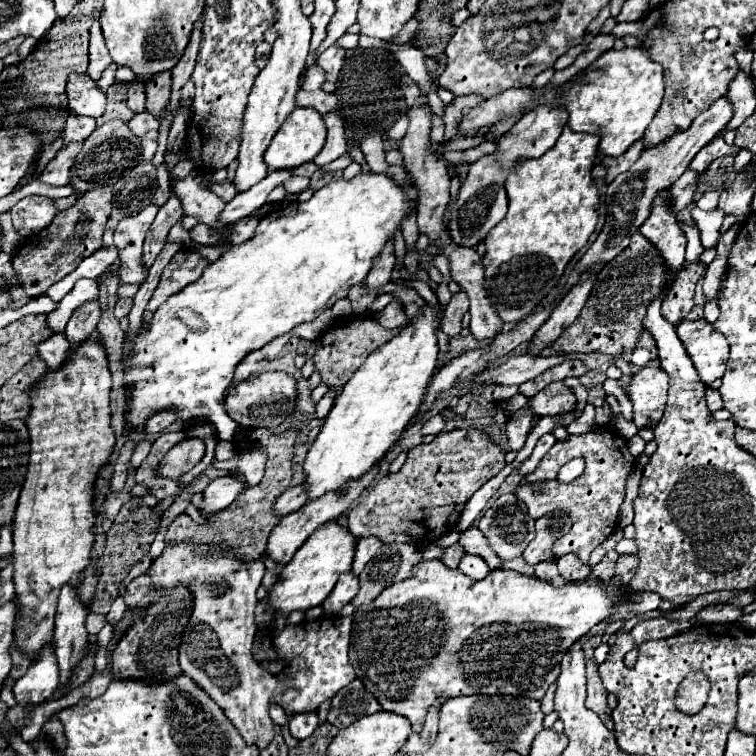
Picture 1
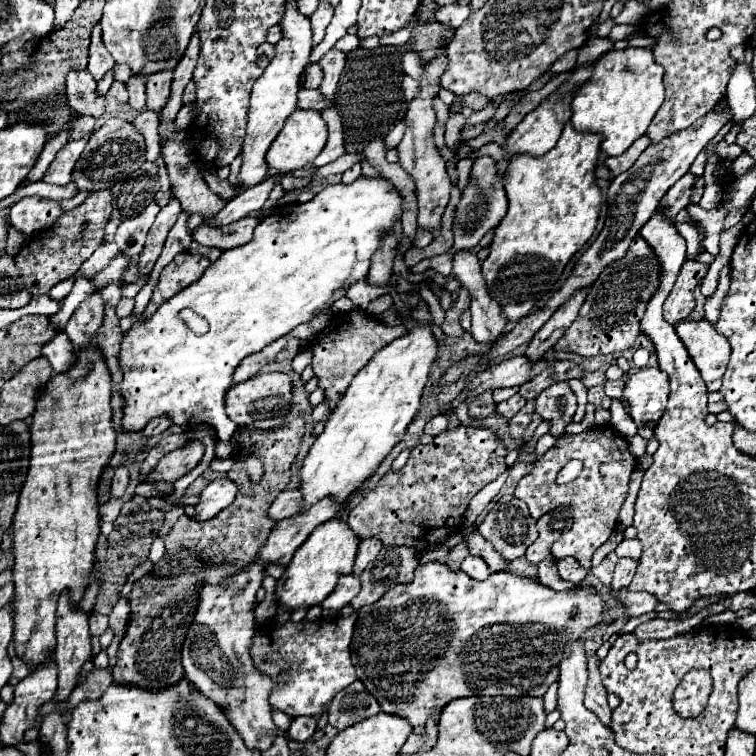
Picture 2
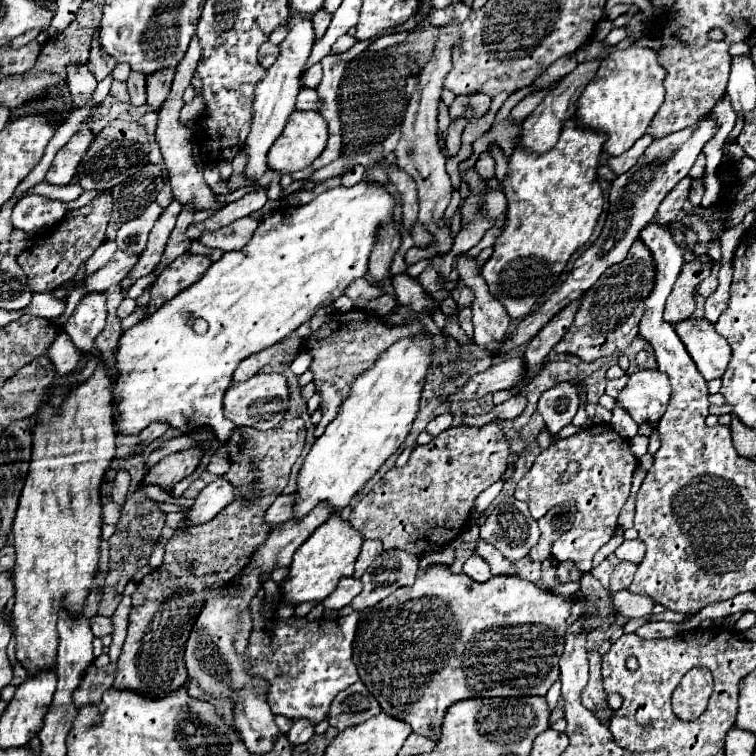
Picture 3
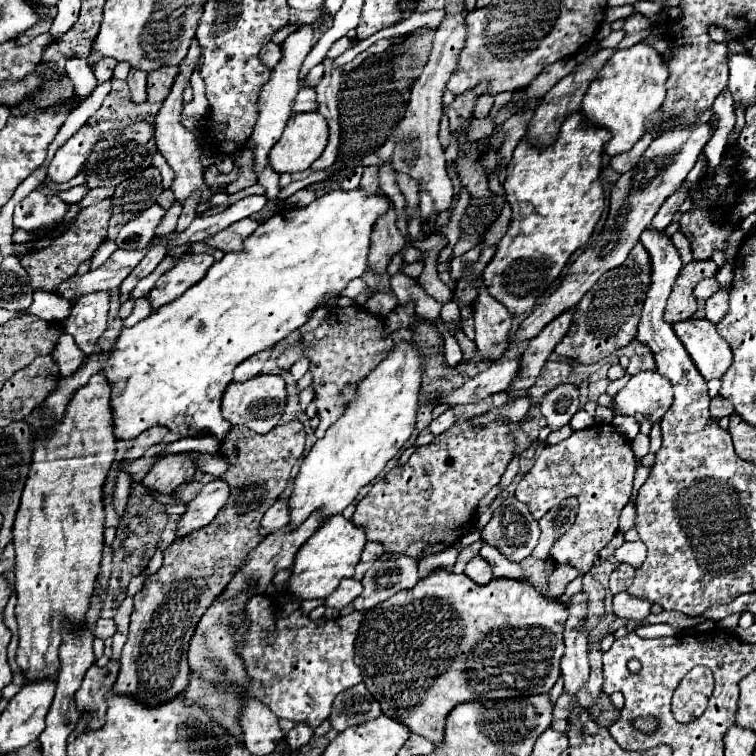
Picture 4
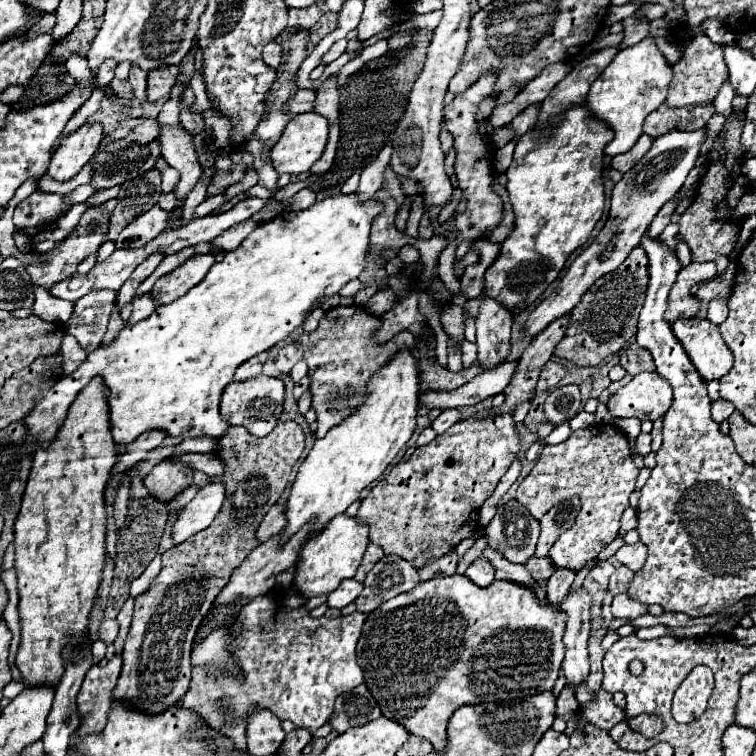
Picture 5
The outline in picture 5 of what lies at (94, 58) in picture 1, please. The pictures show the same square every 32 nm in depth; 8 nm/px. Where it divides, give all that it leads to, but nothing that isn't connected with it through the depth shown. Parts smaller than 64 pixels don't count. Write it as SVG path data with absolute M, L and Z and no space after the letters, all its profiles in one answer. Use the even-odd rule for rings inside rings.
M106 60L106 64L98 68L98 72L96 72L96 82L98 82L100 86L108 84L108 82L114 78L114 68L116 68L117 64L118 62L116 62L116 60Z

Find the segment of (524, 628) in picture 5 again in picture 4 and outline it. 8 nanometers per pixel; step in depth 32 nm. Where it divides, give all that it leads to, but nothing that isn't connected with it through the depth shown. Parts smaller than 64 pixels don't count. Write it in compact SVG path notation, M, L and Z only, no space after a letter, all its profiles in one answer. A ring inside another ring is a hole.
M442 568L432 570L426 578L420 578L414 588L396 592L396 596L390 596L384 600L384 604L378 604L378 608L372 608L364 612L364 620L356 638L356 666L362 672L366 688L372 692L372 696L380 702L382 712L402 724L406 724L414 734L424 736L432 740L436 746L442 742L442 732L444 732L444 720L448 712L468 700L496 700L496 698L518 698L518 696L532 696L532 694L546 694L554 682L560 676L560 658L562 658L562 648L564 648L564 622L568 618L568 606L562 600L552 600L546 594L538 592L530 582L526 580L504 580L504 578L494 578L488 586L480 586L474 580L470 580L466 574L452 574Z

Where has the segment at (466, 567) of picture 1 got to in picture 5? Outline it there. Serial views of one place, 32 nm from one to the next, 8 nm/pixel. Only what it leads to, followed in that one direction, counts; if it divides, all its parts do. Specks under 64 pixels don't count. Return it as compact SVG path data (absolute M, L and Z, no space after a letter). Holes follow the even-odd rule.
M478 558L468 566L466 576L478 586L490 586L494 580L494 568L486 558Z

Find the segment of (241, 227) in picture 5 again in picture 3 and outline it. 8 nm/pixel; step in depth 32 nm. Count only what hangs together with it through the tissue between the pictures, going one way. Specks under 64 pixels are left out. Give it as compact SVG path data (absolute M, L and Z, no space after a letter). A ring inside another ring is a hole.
M244 218L244 220L238 220L238 222L232 222L232 224L224 226L220 230L203 232L199 241L207 247L220 248L224 252L228 252L228 250L240 250L252 238L256 226L258 226L258 220Z

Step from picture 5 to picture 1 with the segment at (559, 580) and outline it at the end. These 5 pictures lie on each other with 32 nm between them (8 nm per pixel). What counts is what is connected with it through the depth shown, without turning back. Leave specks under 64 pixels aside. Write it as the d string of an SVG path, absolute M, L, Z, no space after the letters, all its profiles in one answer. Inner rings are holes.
M560 556L558 558L558 572L564 580L584 580L590 574L588 564L580 564L578 556Z

